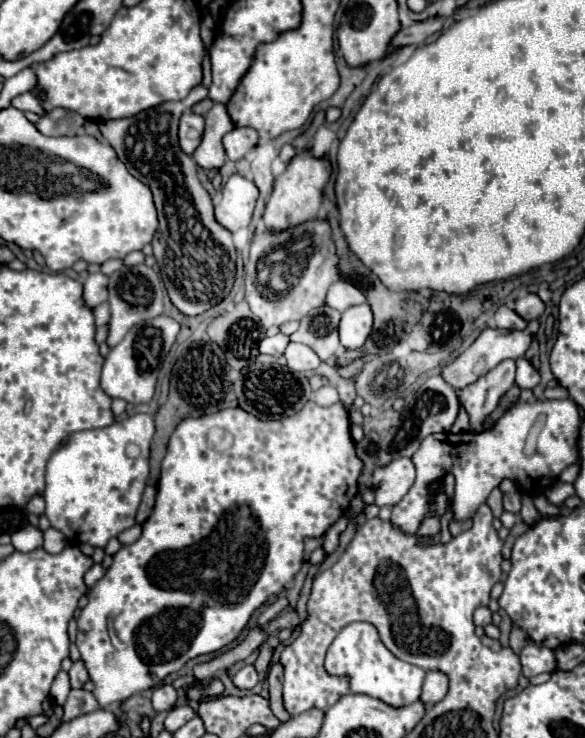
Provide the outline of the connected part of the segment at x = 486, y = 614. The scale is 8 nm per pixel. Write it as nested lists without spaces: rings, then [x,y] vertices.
[[[478,606],[474,612],[474,624],[476,626],[488,626],[492,622],[492,612],[486,606]]]

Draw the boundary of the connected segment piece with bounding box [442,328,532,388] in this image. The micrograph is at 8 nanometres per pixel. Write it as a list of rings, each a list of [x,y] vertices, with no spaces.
[[[486,328],[480,332],[480,336],[474,340],[474,344],[462,352],[454,362],[446,364],[444,370],[442,370],[442,376],[444,380],[452,386],[452,388],[464,388],[472,382],[476,382],[480,376],[488,374],[492,368],[496,368],[502,360],[506,358],[520,358],[524,356],[524,352],[528,350],[532,342],[532,336],[526,334],[526,332],[520,332],[520,330],[500,330],[500,328]]]

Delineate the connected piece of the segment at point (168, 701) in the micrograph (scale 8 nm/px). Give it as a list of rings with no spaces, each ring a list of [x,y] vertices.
[[[170,684],[158,686],[152,692],[152,706],[156,712],[170,710],[170,706],[174,706],[174,698],[176,698],[176,690]]]

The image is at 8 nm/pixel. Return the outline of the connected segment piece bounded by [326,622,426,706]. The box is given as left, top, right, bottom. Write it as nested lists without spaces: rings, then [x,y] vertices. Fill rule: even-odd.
[[[352,622],[340,630],[326,654],[326,670],[336,676],[350,676],[350,692],[354,694],[370,694],[374,698],[384,700],[390,706],[404,706],[416,702],[422,694],[422,682],[426,672],[414,664],[404,660],[396,660],[392,652],[384,644],[380,644],[380,636],[372,624]]]

